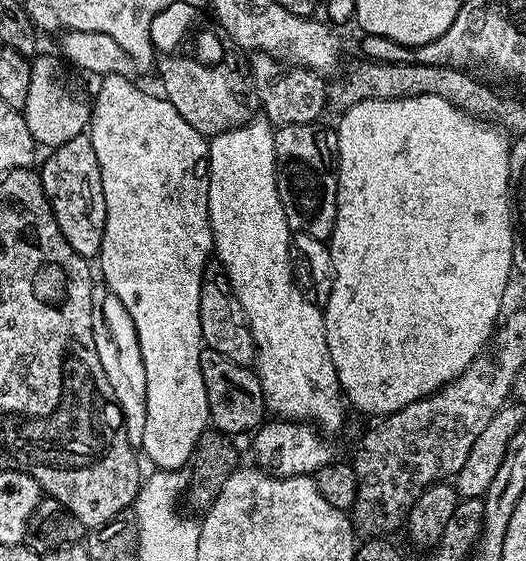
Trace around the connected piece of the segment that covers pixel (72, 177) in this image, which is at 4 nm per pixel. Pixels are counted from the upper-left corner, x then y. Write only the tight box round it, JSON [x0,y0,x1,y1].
[41,133,105,259]

